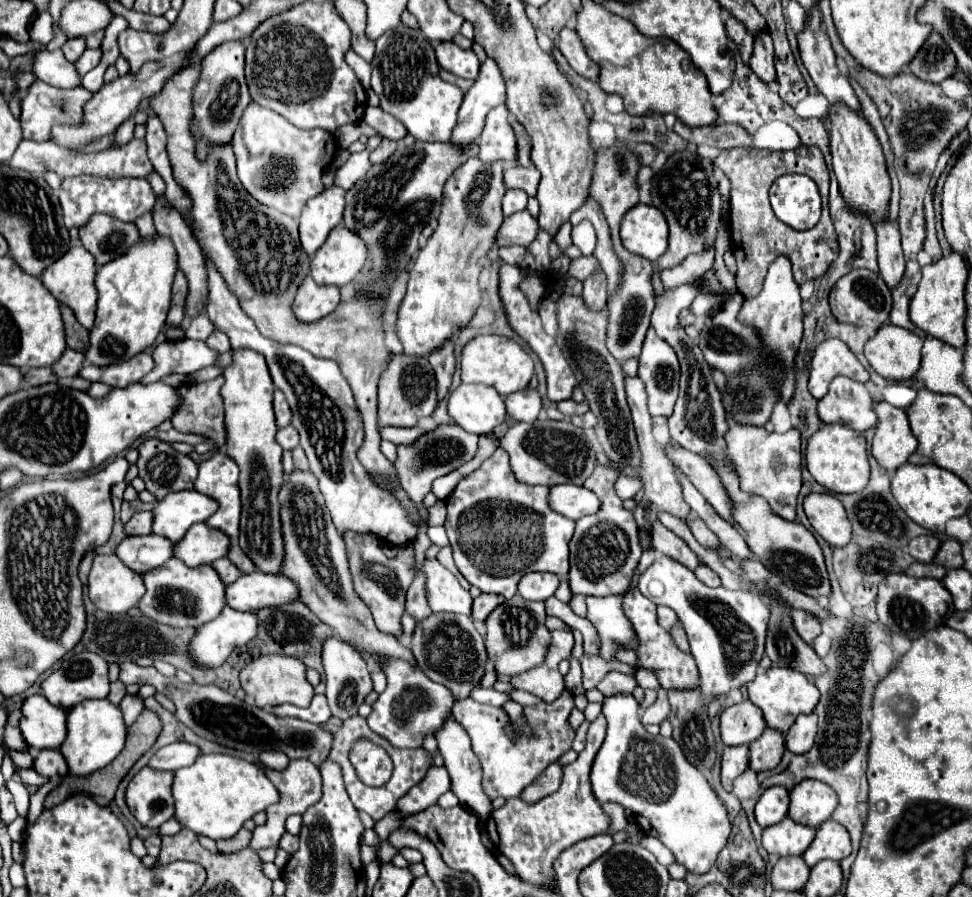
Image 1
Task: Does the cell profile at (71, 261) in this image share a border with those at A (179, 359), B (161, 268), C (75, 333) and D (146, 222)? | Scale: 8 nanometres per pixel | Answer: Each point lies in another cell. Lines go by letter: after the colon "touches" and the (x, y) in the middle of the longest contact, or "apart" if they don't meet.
A: apart
B: touches (96, 292)
C: touches (72, 311)
D: apart

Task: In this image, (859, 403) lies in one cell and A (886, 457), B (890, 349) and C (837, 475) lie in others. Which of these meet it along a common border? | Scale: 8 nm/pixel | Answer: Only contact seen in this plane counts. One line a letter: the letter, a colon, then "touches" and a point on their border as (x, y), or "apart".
A: touches (875, 414)
B: apart
C: touches (845, 425)

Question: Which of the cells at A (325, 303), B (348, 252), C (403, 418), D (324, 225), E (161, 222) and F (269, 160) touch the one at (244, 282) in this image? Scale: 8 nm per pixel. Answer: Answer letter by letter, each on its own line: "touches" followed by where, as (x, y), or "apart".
A: touches (300, 319)
B: touches (309, 265)
C: touches (377, 392)
D: touches (300, 241)
E: touches (194, 234)
F: touches (250, 193)

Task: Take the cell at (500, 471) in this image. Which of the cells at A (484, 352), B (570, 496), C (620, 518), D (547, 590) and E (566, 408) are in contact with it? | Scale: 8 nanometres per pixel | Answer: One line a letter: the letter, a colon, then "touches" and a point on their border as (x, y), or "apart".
A: apart
B: touches (556, 511)
C: touches (568, 548)
D: touches (536, 571)
E: apart

